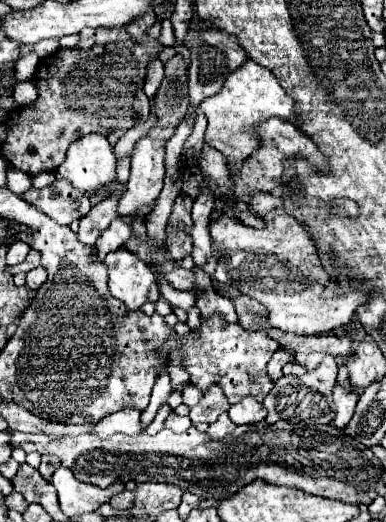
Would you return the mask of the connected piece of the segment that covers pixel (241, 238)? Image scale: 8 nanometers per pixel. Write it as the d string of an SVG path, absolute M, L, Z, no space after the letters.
M254 194L250 204L250 212L266 222L262 230L246 228L242 222L228 214L220 214L216 220L210 220L210 236L212 236L212 250L220 252L218 256L218 268L216 268L216 278L220 284L234 284L238 292L258 300L260 304L266 306L268 310L268 322L274 328L280 328L284 332L292 334L320 334L334 330L338 326L348 324L354 318L356 308L366 302L366 294L362 292L350 292L344 296L334 296L326 286L322 286L322 266L318 260L316 246L310 238L310 232L292 216L288 216L282 208L282 200L274 198L270 194Z

